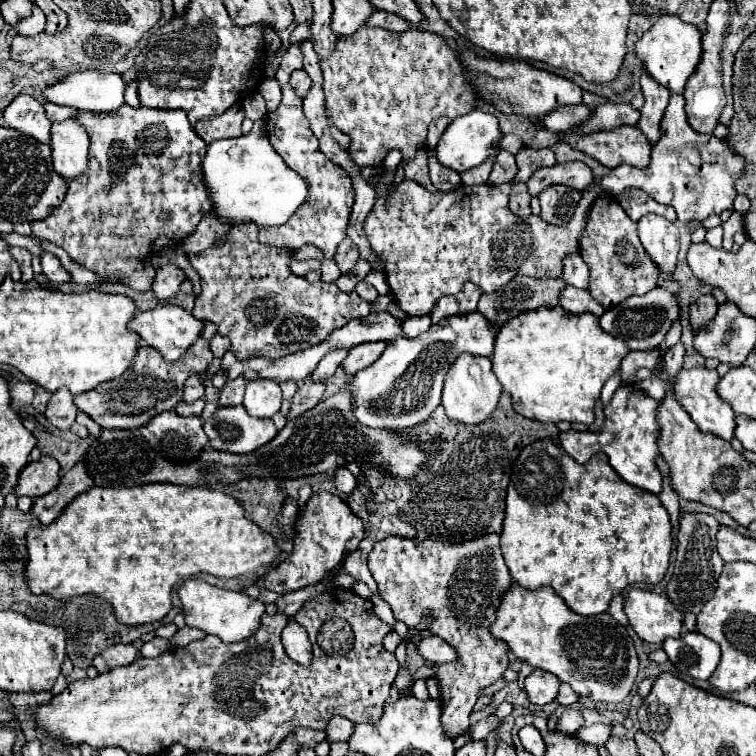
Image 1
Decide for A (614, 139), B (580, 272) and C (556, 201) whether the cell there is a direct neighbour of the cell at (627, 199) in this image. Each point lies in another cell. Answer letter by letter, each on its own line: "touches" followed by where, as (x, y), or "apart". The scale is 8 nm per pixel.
A: apart
B: apart
C: apart

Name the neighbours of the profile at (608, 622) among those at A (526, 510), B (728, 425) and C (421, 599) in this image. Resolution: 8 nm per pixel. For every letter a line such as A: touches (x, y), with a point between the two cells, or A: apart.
A: touches (561, 597)
B: apart
C: touches (494, 621)

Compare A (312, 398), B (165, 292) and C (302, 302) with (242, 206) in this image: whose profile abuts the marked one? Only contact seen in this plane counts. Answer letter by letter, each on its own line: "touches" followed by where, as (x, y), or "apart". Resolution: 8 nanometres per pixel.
A: apart
B: apart
C: touches (246, 220)

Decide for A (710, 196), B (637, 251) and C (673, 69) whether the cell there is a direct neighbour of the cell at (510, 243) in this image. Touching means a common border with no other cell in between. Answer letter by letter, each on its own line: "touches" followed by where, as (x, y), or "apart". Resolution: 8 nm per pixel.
A: touches (603, 187)
B: touches (587, 220)
C: apart

